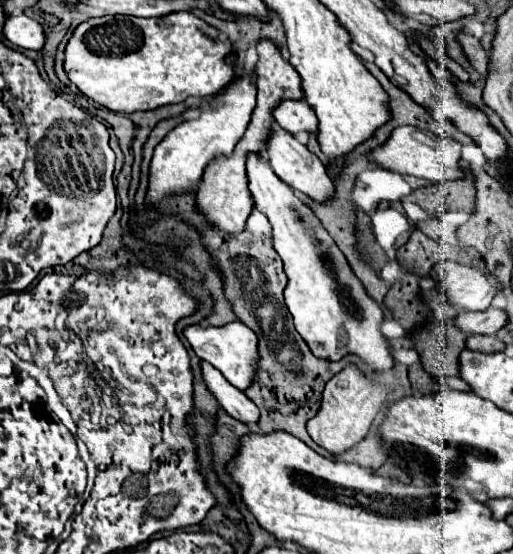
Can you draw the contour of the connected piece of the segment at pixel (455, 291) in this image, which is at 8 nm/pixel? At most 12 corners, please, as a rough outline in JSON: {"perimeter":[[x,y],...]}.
{"perimeter":[[437,263],[455,309],[485,311],[497,289],[481,271]]}

